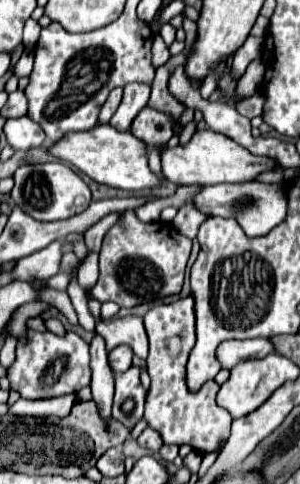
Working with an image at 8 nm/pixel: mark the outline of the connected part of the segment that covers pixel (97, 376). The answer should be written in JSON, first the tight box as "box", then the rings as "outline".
{"box":[90,334,113,424],"outline":[[[95,334],[95,338],[90,342],[90,366],[93,370],[91,378],[91,394],[97,404],[101,420],[105,424],[111,420],[111,406],[113,406],[113,372],[107,364],[107,350],[105,350],[105,340]]]}

